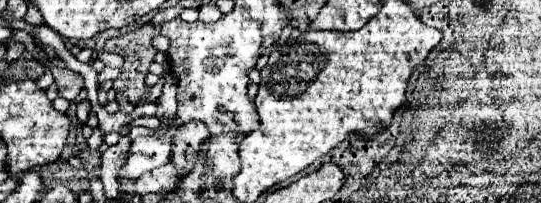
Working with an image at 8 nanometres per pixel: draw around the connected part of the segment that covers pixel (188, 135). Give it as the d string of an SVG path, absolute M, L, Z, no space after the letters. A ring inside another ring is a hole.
M189 122L175 130L175 144L173 144L173 162L177 164L179 180L183 180L191 170L200 151L200 144L209 136L207 126L203 122Z

